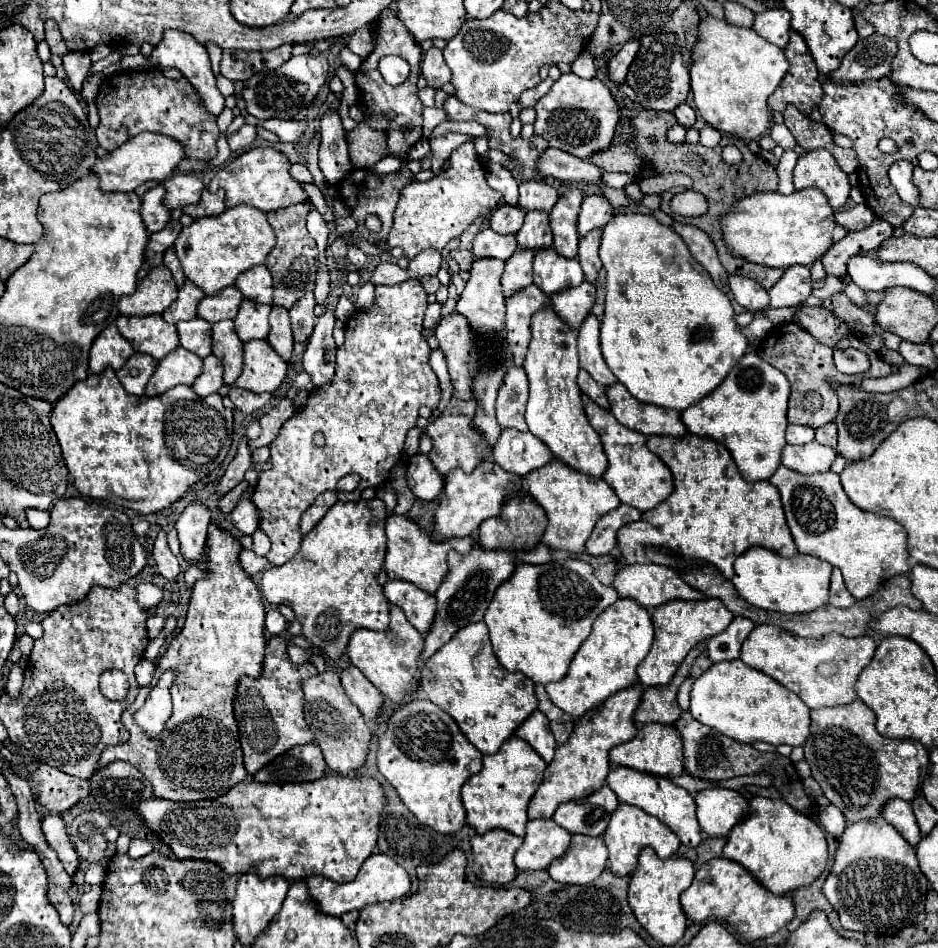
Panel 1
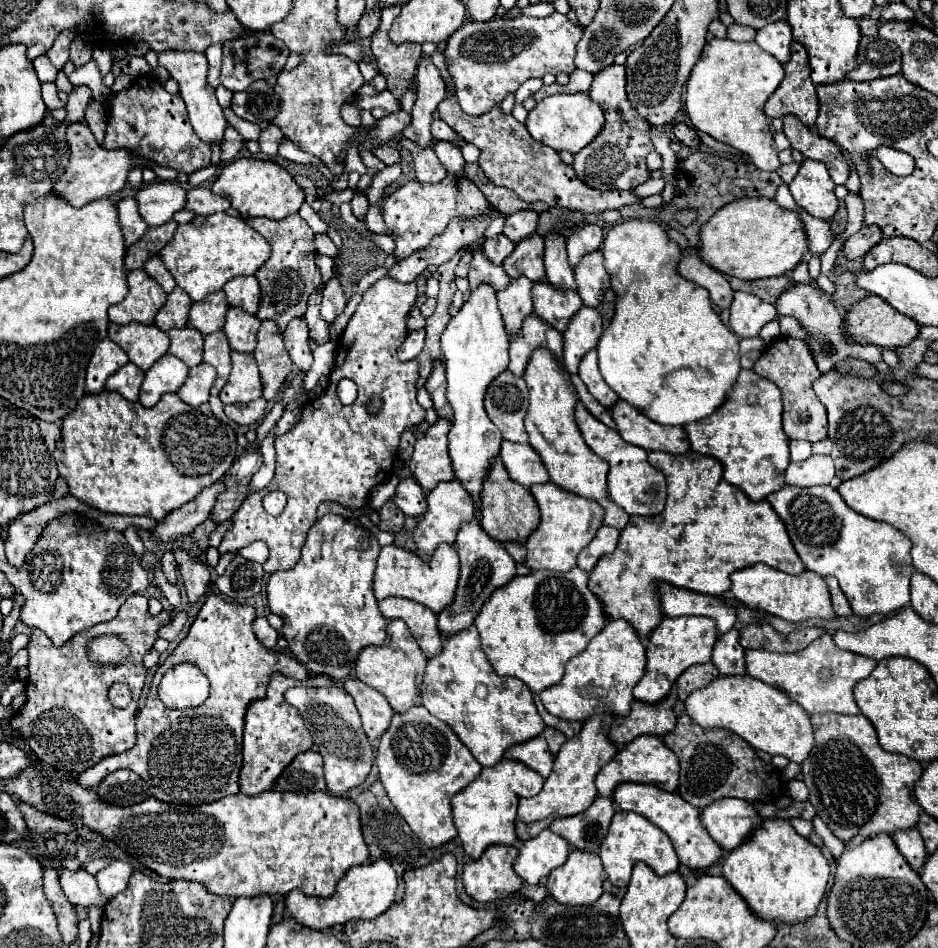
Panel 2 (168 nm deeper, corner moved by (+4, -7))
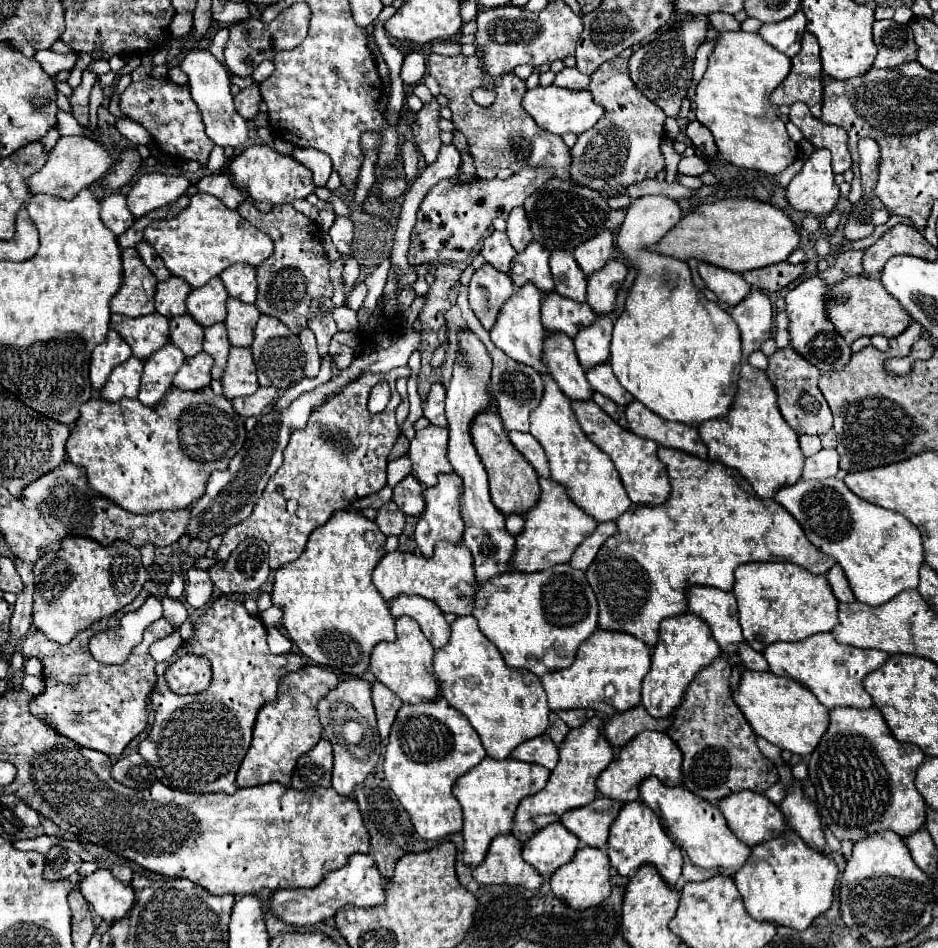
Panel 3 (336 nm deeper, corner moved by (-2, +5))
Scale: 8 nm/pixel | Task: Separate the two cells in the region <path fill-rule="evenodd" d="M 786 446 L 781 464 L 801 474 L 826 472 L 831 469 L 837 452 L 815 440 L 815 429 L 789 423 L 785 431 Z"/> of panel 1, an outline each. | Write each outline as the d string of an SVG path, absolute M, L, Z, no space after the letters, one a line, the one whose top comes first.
M789 423L785 431L787 444L803 445L815 440L815 429L806 425Z
M816 440L803 445L786 444L781 453L781 464L801 474L826 472L831 469L837 452Z

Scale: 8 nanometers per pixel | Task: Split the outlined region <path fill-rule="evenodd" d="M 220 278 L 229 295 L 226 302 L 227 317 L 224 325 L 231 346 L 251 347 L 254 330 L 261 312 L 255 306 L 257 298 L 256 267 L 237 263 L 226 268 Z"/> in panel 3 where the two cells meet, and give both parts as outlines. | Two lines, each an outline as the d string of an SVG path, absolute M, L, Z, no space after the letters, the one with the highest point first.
M237 263L226 268L220 278L224 281L229 297L238 298L246 304L255 304L258 287L256 267Z
M234 297L228 298L226 308L227 317L223 323L226 326L231 346L251 347L261 312L255 304L246 304Z

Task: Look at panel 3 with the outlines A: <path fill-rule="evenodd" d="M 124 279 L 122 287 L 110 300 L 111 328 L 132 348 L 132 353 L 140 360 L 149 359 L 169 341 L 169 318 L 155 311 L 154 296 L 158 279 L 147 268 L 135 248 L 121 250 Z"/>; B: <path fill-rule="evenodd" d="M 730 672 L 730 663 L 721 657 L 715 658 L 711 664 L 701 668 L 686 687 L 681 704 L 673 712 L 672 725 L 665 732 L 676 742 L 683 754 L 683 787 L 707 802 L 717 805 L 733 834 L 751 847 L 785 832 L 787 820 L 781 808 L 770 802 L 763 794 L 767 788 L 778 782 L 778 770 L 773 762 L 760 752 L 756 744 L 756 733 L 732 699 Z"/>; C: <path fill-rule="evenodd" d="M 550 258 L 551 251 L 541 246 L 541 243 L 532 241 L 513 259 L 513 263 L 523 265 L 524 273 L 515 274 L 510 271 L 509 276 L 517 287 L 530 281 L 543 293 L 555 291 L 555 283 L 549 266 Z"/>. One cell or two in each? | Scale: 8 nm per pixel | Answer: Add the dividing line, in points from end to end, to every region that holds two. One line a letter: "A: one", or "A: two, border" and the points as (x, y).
A: two, border (155, 311), (133, 317), (121, 313), (111, 313)
B: two, border (762, 794), (751, 789), (739, 789), (723, 797), (717, 804)
C: one

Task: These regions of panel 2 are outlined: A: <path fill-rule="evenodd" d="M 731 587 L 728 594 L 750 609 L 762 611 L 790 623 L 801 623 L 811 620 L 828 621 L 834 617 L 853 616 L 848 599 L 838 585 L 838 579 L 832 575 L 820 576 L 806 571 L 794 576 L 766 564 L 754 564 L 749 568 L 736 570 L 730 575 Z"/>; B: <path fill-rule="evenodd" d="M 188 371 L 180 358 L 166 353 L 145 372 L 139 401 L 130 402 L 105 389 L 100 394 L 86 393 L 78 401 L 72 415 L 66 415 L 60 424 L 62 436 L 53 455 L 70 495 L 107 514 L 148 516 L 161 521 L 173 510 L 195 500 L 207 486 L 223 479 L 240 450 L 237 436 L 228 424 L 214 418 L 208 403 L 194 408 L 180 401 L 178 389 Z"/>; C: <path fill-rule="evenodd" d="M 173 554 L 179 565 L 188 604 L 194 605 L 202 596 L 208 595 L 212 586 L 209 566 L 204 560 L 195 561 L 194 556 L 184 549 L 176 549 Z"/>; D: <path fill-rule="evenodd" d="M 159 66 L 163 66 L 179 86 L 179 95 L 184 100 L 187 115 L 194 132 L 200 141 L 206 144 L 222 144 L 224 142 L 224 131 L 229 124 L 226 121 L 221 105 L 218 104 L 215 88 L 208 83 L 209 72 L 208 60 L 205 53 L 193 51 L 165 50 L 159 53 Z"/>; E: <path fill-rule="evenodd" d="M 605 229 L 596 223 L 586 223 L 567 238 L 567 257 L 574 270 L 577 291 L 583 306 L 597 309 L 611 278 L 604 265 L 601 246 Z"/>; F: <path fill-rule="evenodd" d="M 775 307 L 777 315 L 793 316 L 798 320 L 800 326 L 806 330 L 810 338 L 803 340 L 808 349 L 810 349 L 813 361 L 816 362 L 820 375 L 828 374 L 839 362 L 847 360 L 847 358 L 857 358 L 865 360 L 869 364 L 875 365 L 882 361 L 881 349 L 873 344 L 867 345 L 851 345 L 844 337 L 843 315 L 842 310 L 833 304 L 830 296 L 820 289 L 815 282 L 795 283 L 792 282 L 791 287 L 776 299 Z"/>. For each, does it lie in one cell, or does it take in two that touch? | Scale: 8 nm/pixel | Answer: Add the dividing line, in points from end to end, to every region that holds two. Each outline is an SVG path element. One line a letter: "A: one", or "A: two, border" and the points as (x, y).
A: two, border (823, 576), (828, 588), (831, 606), (836, 616)
B: two, border (176, 393), (164, 393), (151, 407), (145, 407), (138, 401)
C: one
D: one
E: two, border (599, 250), (587, 253), (573, 269)
F: one

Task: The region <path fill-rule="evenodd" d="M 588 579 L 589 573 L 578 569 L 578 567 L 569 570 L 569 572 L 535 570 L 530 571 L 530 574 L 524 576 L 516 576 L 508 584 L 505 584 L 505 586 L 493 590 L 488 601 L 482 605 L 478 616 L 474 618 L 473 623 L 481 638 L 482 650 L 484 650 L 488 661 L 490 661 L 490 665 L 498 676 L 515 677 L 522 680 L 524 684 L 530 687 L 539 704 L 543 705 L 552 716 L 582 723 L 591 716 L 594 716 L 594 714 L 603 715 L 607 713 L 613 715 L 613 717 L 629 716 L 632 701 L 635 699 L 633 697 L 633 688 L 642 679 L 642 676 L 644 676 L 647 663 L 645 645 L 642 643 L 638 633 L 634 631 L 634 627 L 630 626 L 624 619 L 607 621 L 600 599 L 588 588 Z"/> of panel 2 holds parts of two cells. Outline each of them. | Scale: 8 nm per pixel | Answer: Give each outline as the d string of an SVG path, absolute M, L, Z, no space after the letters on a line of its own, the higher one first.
M578 567L569 572L535 570L516 576L505 586L493 590L474 618L473 626L478 630L482 650L498 676L519 678L534 695L562 680L568 661L578 656L607 623L600 599L588 588L588 579L589 573Z
M624 619L607 621L578 656L565 666L562 680L535 696L552 716L584 722L594 714L629 716L634 701L633 688L646 672L646 651L638 633Z

